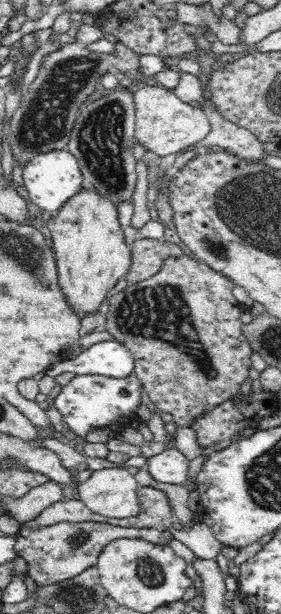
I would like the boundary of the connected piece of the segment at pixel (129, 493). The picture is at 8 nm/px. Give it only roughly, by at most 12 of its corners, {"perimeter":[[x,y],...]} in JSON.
{"perimeter":[[125,468],[94,471],[76,487],[88,509],[112,520],[143,511]]}

